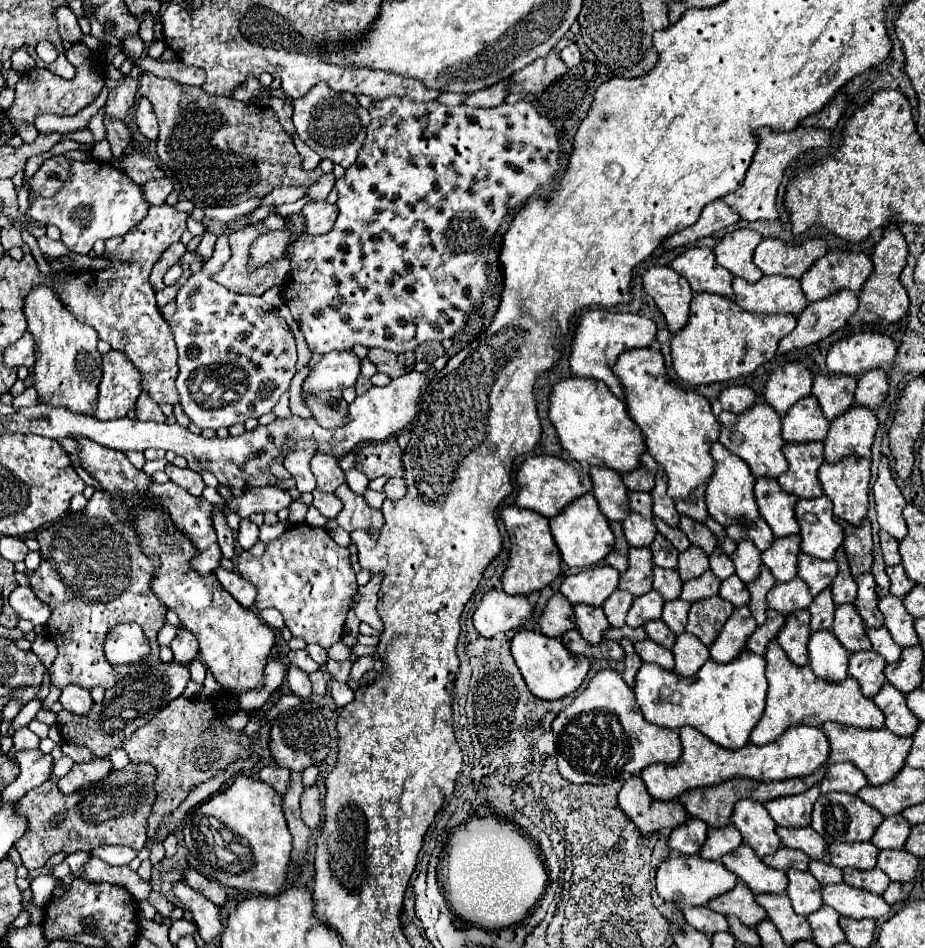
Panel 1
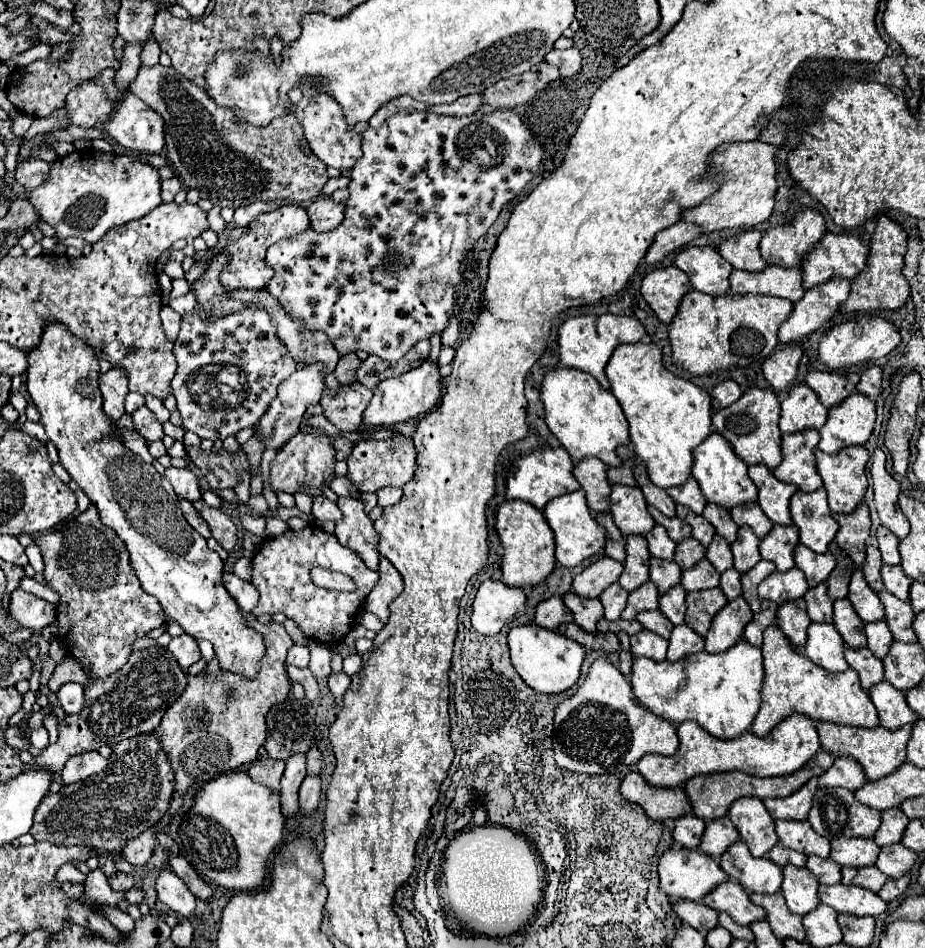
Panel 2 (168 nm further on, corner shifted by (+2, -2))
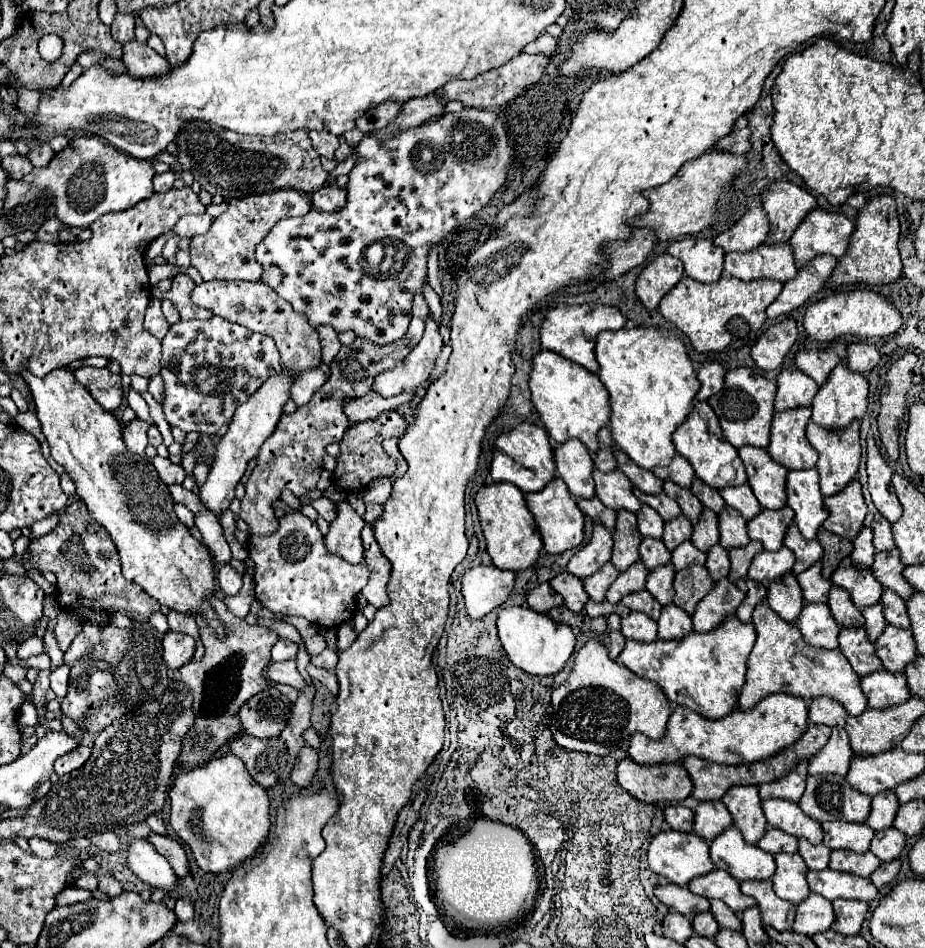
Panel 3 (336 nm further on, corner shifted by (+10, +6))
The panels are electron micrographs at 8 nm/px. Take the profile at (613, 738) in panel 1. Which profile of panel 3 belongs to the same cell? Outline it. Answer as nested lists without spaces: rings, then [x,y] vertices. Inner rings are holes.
[[[588,639],[578,651],[570,677],[552,691],[552,709],[550,731],[554,741],[564,749],[594,755],[624,749],[636,731],[660,739],[672,711],[670,701],[654,681],[642,679],[622,663],[612,661],[598,639]]]

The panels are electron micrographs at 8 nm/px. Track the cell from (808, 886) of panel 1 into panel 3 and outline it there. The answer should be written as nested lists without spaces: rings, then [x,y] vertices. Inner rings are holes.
[[[778,853],[778,855],[774,855],[774,859],[778,865],[778,869],[772,877],[776,895],[798,905],[802,899],[806,899],[810,895],[808,881],[806,881],[808,867],[806,867],[804,859],[798,853],[794,853],[794,855]]]

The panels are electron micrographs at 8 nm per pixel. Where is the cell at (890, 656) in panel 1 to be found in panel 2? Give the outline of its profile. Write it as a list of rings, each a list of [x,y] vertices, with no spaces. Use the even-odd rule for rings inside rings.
[[[884,621],[878,623],[866,623],[864,627],[866,637],[868,637],[868,649],[878,657],[884,659],[884,655],[890,653],[890,643],[894,641],[888,625]]]

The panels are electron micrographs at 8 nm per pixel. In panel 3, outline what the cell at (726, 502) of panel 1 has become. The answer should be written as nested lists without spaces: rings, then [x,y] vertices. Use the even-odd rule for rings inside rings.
[[[694,401],[694,407],[692,407],[690,415],[686,417],[686,423],[682,423],[682,427],[678,427],[678,431],[674,431],[672,439],[674,439],[676,451],[690,461],[696,475],[706,485],[716,487],[716,489],[724,489],[730,485],[746,483],[746,471],[744,471],[744,465],[738,457],[738,449],[726,441],[714,409],[706,401]]]

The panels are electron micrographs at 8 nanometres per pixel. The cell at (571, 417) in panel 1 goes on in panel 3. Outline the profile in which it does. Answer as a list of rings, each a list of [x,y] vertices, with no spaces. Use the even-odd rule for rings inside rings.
[[[540,351],[532,357],[530,371],[530,391],[532,403],[540,413],[540,419],[556,443],[562,443],[570,437],[580,439],[590,453],[598,451],[596,433],[608,425],[610,419],[610,403],[608,391],[598,379],[598,375],[586,371],[582,365],[568,361],[566,357],[554,351]]]

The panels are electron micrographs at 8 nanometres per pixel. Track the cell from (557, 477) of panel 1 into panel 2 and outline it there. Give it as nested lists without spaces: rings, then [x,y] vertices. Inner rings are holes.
[[[558,447],[558,449],[538,449],[532,451],[530,455],[516,459],[508,473],[506,489],[508,489],[506,499],[520,499],[534,505],[536,509],[544,509],[550,499],[580,489],[580,483],[574,477],[574,463],[570,455],[562,447]]]

